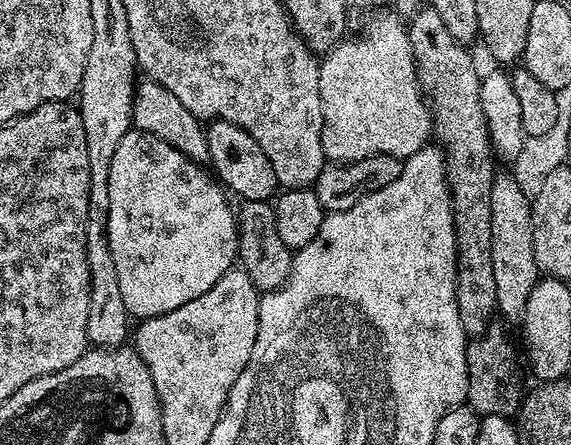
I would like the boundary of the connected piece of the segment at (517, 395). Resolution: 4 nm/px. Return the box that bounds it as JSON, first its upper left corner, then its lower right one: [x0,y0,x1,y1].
[467,321,525,416]

